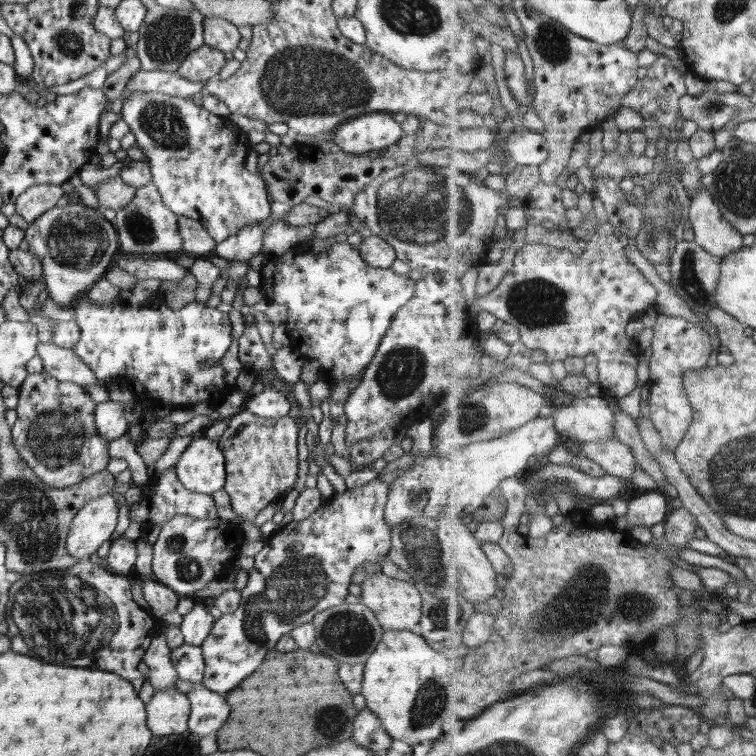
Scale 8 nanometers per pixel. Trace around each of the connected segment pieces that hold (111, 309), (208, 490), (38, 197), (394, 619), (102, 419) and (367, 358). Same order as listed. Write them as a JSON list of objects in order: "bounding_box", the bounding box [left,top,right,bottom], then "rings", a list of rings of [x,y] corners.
[{"bounding_box":[70,294,234,410],"rings":[[[87,294],[80,296],[72,306],[75,312],[74,324],[80,329],[80,341],[70,350],[75,352],[84,364],[90,367],[98,384],[104,384],[107,378],[129,377],[144,385],[148,396],[152,398],[159,409],[166,410],[172,406],[189,407],[201,402],[217,401],[229,393],[224,376],[226,372],[221,364],[211,367],[203,366],[202,362],[220,360],[226,356],[234,342],[234,328],[230,323],[228,313],[216,308],[206,307],[203,303],[194,301],[179,310],[172,310],[166,304],[166,298],[158,300],[158,306],[148,305],[150,298],[140,306],[132,307],[120,304],[120,301],[110,303],[92,303]]]},{"bounding_box":[175,438,226,495],"rings":[[[194,438],[175,465],[180,483],[191,492],[214,495],[226,485],[226,463],[218,440]]]},{"bounding_box":[16,185,63,224],"rings":[[[60,185],[30,186],[16,199],[16,213],[30,224],[51,208],[56,207],[61,196],[63,196],[63,190]]]},{"bounding_box":[361,572,424,631],"rings":[[[380,572],[370,574],[361,584],[361,602],[363,602],[376,619],[380,621],[384,630],[416,631],[421,618],[422,600],[424,597],[418,592],[419,587],[414,583],[395,579]]]},{"bounding_box":[94,399,129,443],"rings":[[[110,399],[98,403],[94,420],[98,434],[108,443],[129,432],[128,422],[124,418],[124,404],[120,401]]]},{"bounding_box":[260,243,415,388],"rings":[[[301,243],[286,250],[285,254],[270,256],[270,266],[264,273],[260,289],[271,302],[286,306],[285,328],[296,350],[304,358],[320,363],[322,370],[330,374],[326,378],[333,388],[338,384],[350,388],[356,376],[360,376],[375,358],[394,315],[414,296],[415,280],[395,274],[390,269],[370,266],[361,258],[359,248],[348,243],[335,244],[319,254],[314,254],[314,250]]]}]

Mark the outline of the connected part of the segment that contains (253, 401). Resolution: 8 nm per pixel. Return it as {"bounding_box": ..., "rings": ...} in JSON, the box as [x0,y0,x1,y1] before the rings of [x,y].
{"bounding_box":[246,387,290,418],"rings":[[[265,387],[260,393],[250,395],[246,400],[246,411],[262,418],[282,418],[288,416],[290,402],[284,392]]]}

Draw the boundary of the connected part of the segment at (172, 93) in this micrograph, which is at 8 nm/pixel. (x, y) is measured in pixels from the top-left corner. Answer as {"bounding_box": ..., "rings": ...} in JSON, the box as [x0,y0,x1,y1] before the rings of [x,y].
{"bounding_box":[111,69,205,113],"rings":[[[140,69],[135,72],[126,83],[125,89],[119,98],[112,103],[111,111],[120,113],[126,98],[136,92],[158,92],[172,98],[185,100],[193,94],[204,92],[205,83],[191,82],[182,78],[177,72]]]}

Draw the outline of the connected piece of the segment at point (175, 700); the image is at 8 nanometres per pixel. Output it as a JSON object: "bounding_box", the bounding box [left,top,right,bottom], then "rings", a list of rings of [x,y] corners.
{"bounding_box":[145,687,191,736],"rings":[[[176,687],[166,691],[156,691],[145,707],[146,724],[153,735],[168,736],[189,730],[191,703]]]}

